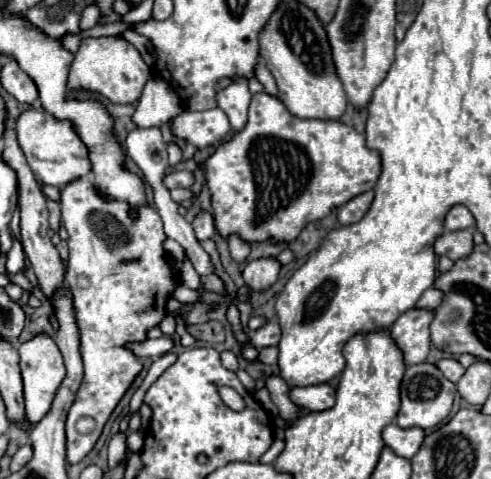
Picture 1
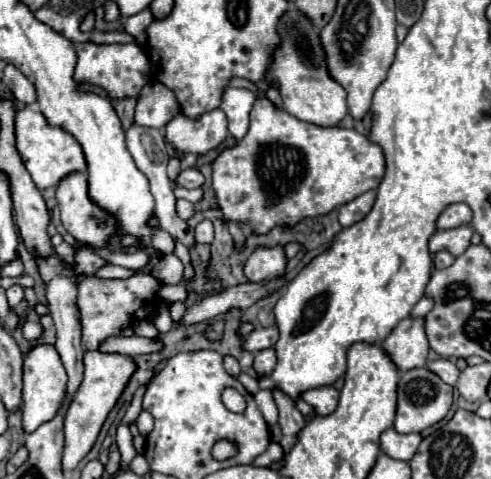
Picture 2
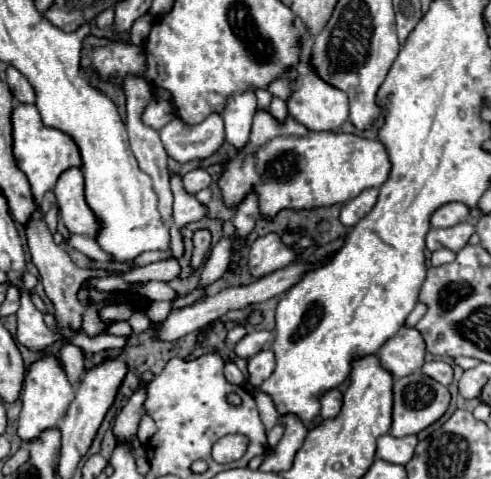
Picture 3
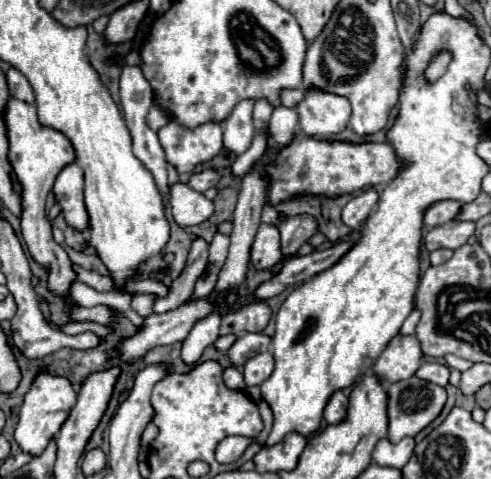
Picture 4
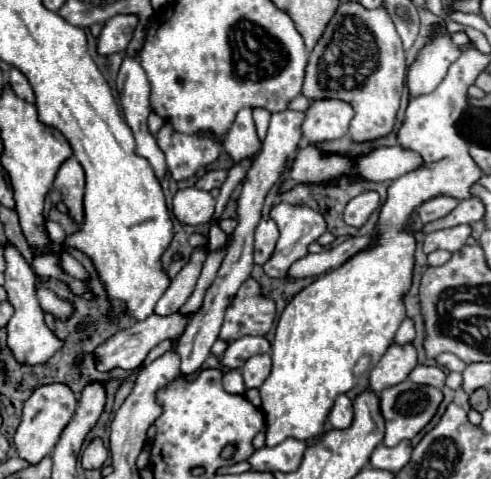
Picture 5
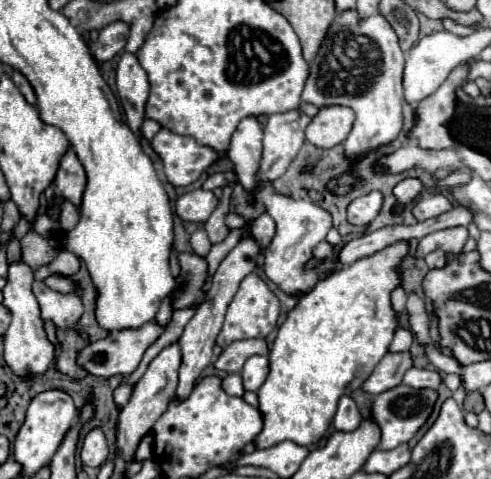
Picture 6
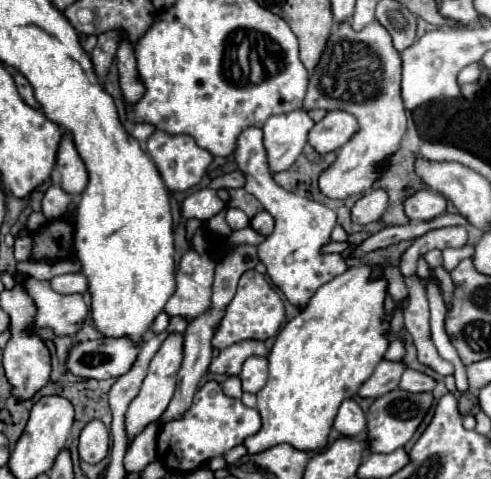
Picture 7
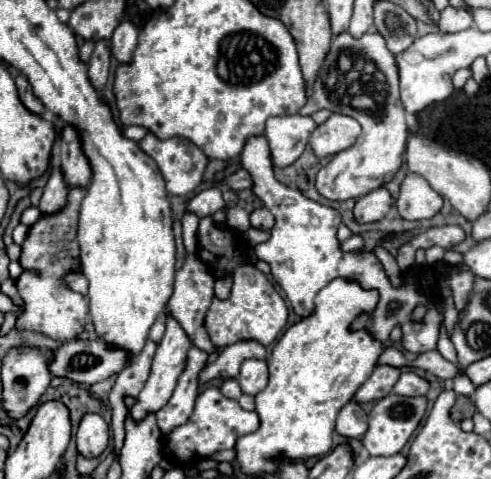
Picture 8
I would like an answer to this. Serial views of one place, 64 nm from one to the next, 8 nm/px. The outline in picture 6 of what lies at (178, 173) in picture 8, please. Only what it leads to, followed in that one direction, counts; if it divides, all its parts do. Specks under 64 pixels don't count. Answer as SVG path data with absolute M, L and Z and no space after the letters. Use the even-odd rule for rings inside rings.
M162 128L152 140L152 150L162 162L162 172L172 186L188 186L200 178L200 174L216 160L218 152L200 146L190 136L176 136Z

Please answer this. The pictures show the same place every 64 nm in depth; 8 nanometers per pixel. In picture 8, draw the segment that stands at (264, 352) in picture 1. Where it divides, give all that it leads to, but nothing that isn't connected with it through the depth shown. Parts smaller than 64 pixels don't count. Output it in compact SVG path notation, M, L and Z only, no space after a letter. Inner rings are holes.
M246 360L236 378L244 394L258 394L268 384L268 366L264 360Z

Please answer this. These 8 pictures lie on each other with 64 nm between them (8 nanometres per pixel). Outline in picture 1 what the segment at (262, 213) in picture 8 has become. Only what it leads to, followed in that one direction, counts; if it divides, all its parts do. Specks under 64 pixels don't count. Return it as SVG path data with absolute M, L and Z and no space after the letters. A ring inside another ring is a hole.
M256 258L246 264L242 276L252 290L264 290L278 280L280 268L282 264L276 258Z

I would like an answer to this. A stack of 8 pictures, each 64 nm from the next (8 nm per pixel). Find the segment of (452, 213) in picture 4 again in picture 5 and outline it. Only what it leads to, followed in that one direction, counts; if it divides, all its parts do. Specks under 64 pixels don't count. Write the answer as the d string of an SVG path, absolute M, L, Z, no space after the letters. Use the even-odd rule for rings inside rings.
M436 196L436 198L430 198L430 200L422 202L416 212L418 212L420 220L426 224L426 222L432 222L432 220L438 220L438 218L446 216L446 214L452 212L456 206L458 206L458 200L456 200L456 198Z

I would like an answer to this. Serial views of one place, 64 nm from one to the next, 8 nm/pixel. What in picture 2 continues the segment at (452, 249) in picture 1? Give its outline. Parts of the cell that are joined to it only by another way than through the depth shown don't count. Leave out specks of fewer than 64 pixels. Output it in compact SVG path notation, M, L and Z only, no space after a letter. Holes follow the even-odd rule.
M460 226L452 230L436 230L428 242L428 248L432 254L440 250L448 250L450 254L460 256L470 246L470 236L472 236L470 226Z

